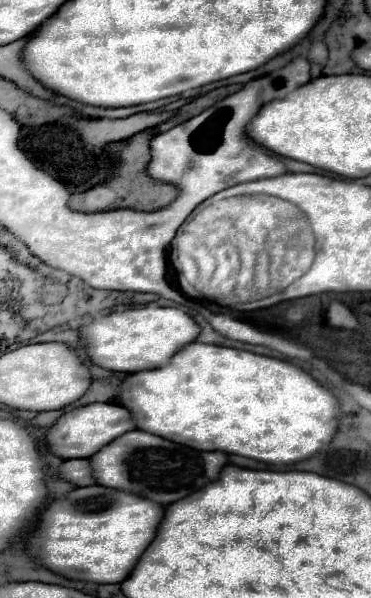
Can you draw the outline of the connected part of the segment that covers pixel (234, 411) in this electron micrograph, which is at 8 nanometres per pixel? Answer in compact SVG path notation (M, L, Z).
M202 342L182 346L182 350L178 350L178 354L174 354L174 358L158 370L128 374L118 386L118 400L130 410L138 430L158 434L170 442L178 442L194 450L220 450L266 464L294 464L320 452L326 444L330 444L340 414L332 392L328 392L302 368L278 358Z

